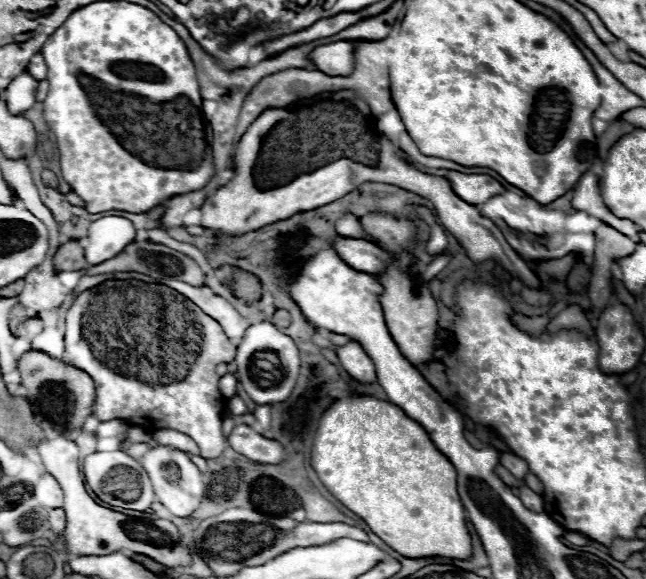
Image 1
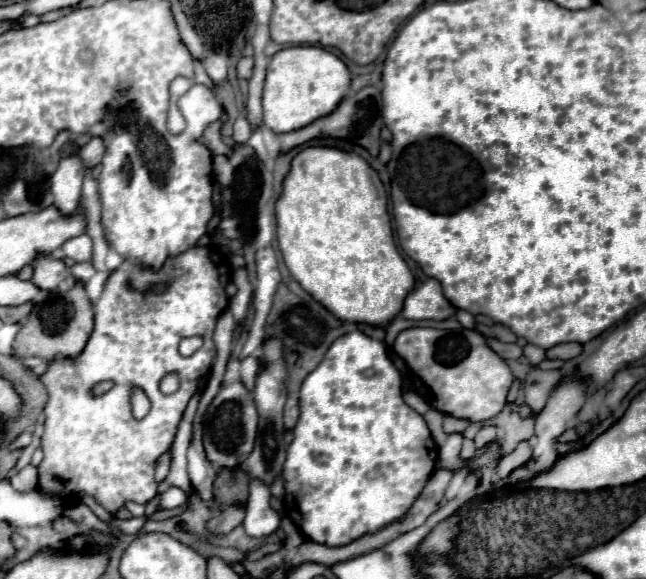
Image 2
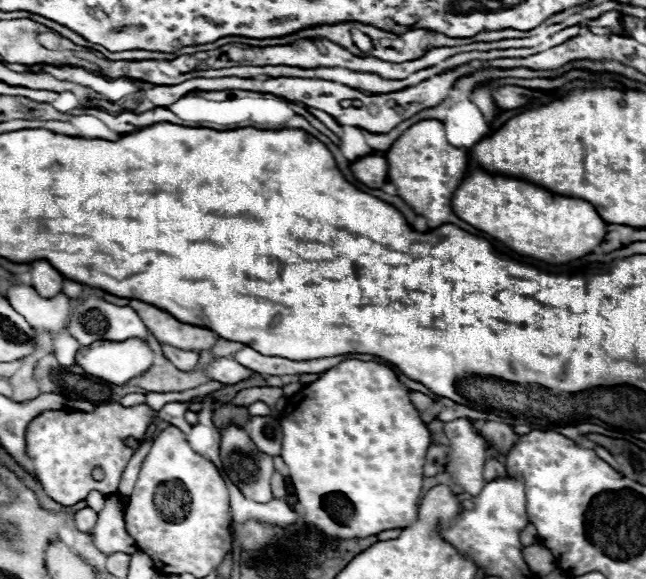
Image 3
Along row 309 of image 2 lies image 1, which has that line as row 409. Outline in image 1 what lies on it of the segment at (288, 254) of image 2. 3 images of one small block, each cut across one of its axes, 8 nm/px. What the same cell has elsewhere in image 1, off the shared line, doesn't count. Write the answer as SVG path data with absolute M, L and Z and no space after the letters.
M360 394L338 398L318 422L310 464L332 496L360 516L376 536L402 556L446 556L458 560L468 560L472 556L470 534L464 524L464 506L456 492L454 466L436 450L428 432L396 404Z

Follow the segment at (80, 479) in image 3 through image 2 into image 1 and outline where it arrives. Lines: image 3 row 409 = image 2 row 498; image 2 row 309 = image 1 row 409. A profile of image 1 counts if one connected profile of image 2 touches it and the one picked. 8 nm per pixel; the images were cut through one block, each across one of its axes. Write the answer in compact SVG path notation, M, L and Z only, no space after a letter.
M106 280L86 292L82 292L76 302L70 306L68 314L66 314L66 362L88 372L94 382L96 382L96 400L94 400L94 412L96 416L106 422L106 420L130 420L130 424L138 424L144 428L172 428L178 430L186 436L190 436L198 446L200 446L200 454L204 458L218 458L224 448L226 448L226 440L222 434L222 414L226 412L226 402L224 396L218 390L218 380L220 376L216 374L216 366L222 362L232 362L234 354L236 354L236 346L226 338L222 326L208 318L208 314L204 314L194 302L188 302L188 298L184 298L180 292L164 286L164 284L152 284L152 282L142 282L142 280Z

